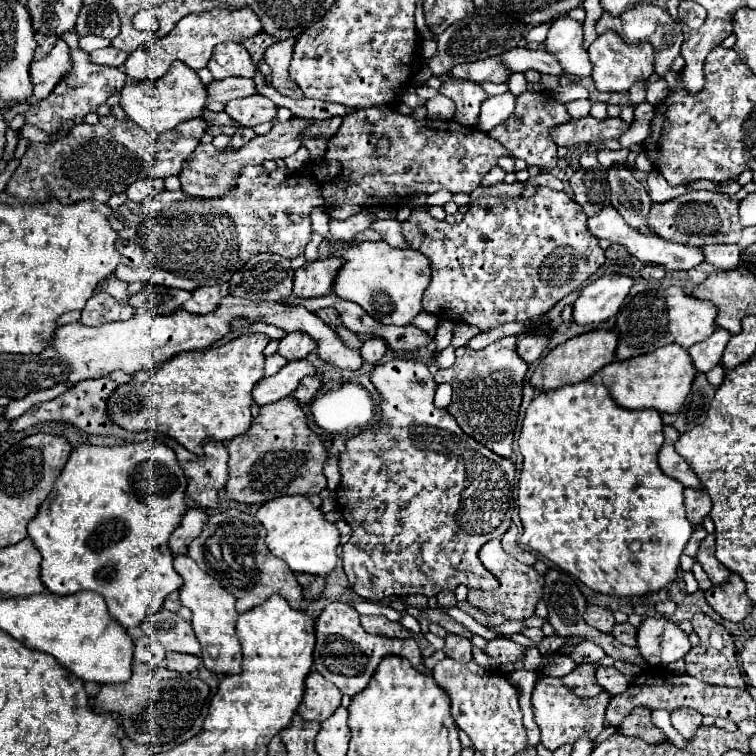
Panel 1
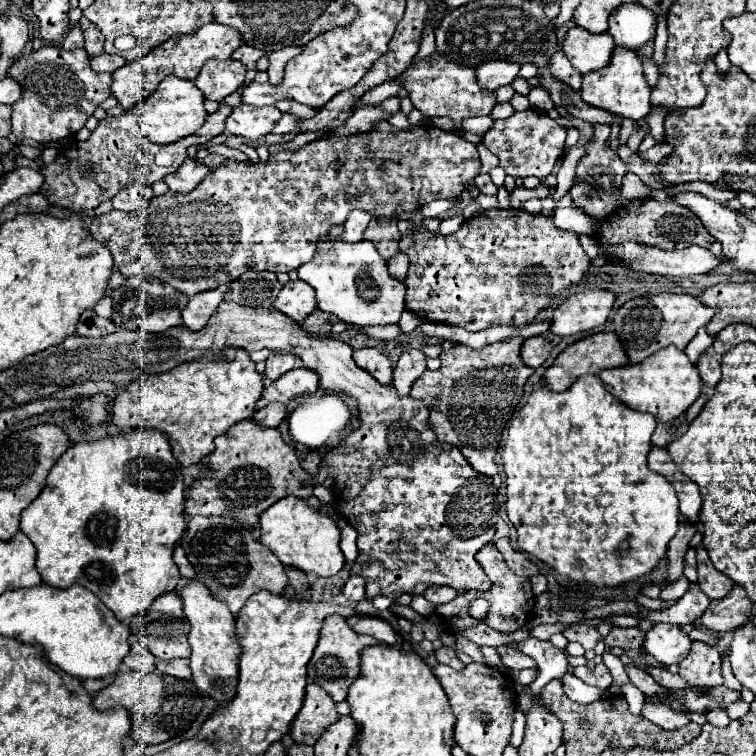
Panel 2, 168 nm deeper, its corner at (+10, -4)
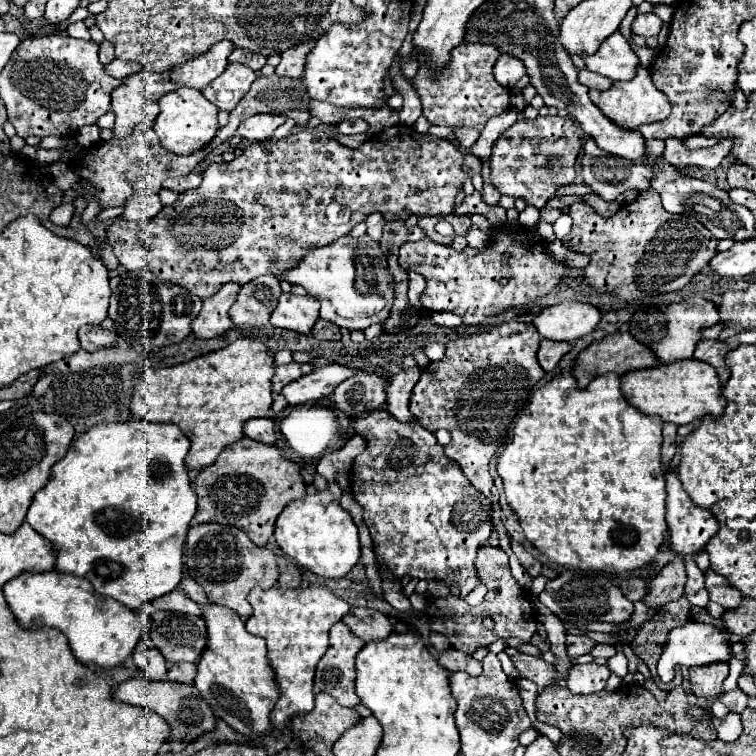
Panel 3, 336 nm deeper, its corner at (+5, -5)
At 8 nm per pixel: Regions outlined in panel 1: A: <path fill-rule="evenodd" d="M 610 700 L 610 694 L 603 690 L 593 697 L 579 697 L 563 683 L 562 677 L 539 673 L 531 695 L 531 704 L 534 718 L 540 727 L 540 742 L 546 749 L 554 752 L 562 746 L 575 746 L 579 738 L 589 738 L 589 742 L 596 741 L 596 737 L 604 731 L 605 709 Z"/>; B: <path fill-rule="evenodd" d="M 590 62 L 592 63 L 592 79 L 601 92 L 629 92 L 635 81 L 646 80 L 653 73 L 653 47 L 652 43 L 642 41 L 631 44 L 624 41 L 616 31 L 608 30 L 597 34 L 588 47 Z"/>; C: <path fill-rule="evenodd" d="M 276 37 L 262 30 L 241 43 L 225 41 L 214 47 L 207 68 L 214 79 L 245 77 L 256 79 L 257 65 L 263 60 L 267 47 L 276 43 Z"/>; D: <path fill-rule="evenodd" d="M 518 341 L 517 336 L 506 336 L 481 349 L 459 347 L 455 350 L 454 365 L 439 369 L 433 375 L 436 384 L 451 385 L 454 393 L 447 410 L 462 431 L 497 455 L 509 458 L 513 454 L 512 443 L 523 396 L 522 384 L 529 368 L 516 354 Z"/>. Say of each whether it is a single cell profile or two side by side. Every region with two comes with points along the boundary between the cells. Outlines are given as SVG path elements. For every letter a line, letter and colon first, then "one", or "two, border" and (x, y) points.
A: one
B: one
C: two, border (241, 41), (241, 44), (250, 55), (251, 61), (256, 66)
D: one

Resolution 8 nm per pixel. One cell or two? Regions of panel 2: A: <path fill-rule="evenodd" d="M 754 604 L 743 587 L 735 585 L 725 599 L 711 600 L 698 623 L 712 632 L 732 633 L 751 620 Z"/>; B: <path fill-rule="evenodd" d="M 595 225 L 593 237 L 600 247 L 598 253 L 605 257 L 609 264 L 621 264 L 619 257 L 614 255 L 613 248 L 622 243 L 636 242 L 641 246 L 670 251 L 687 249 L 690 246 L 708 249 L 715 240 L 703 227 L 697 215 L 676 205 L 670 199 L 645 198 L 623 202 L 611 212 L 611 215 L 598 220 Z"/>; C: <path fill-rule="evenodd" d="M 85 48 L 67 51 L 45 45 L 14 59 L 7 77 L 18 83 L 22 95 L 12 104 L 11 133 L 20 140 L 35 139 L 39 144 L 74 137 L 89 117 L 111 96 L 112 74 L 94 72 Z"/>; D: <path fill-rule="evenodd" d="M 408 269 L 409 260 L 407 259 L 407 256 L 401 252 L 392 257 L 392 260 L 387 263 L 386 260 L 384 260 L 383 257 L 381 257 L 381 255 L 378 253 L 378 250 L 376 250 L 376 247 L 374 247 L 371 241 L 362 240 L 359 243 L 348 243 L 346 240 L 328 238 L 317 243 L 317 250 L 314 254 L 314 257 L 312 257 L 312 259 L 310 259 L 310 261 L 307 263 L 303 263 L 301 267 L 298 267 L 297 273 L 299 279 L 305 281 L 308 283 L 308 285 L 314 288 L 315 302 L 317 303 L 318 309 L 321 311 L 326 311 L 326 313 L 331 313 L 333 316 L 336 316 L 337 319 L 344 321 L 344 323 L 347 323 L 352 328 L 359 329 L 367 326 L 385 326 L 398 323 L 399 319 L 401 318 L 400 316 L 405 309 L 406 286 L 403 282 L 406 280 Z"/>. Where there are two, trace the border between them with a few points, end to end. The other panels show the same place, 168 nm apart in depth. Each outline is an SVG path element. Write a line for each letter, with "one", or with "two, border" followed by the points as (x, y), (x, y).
A: one
B: one
C: one
D: two, border (388, 263), (387, 271), (394, 278), (402, 282)

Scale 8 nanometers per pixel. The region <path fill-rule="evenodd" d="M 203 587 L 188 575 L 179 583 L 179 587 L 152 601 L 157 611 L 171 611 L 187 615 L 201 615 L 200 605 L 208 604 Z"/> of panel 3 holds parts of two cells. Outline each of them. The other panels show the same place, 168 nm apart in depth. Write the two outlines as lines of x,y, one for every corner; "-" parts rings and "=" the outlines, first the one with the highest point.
190,575
179,583
179,588
181,588
181,590
183,590
191,600
195,601
196,604
202,605
210,603
203,587
201,587
197,580
192,579
=
179,587
175,588
172,592
160,596
155,601
152,601
152,604
153,608
157,611
201,615
200,605
191,600
191,598
189,598

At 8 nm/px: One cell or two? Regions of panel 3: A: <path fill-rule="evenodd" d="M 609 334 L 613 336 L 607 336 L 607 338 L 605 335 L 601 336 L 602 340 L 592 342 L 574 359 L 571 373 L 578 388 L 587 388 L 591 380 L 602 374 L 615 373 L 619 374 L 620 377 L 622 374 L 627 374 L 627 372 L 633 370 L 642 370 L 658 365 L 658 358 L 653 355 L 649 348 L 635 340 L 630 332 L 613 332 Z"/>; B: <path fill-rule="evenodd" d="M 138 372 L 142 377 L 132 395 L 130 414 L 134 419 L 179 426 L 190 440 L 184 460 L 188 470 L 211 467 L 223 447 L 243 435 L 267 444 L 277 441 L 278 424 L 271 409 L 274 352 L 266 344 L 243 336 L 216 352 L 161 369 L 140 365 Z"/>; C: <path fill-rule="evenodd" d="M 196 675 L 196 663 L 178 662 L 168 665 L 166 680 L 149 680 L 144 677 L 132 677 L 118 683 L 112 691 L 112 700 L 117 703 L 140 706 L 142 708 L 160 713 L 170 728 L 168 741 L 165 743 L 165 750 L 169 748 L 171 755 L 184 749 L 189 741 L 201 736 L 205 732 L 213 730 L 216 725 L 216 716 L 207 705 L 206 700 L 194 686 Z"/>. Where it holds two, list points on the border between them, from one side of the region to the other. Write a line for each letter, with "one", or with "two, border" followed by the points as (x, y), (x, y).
A: one
B: two, border (273, 417), (259, 416), (250, 418), (242, 426), (244, 434)
C: two, border (166, 680), (180, 682), (193, 684)

